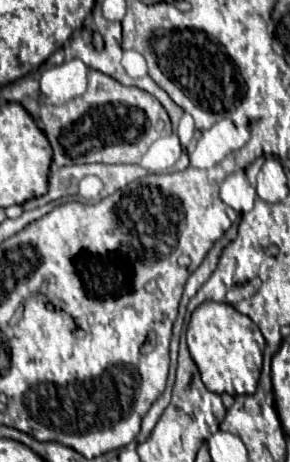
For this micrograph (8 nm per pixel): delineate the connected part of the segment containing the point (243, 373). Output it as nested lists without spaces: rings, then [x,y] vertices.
[[[203,302],[191,314],[187,346],[201,372],[203,384],[215,394],[227,392],[231,396],[239,396],[255,392],[263,364],[262,349],[258,344],[265,344],[265,340],[257,325],[231,304]]]

